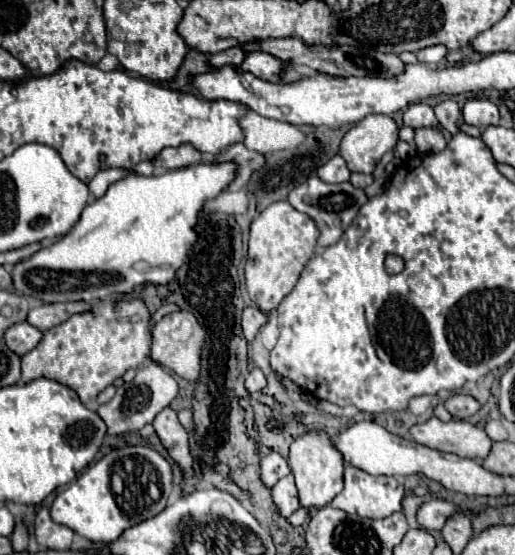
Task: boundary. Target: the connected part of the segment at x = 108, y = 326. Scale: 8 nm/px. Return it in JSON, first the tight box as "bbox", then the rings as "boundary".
{"bbox":[21,299,153,405],"boundary":[[[101,299],[99,303],[91,305],[89,311],[77,313],[77,315],[69,317],[65,323],[49,329],[43,335],[43,339],[39,341],[39,345],[21,357],[21,379],[23,379],[23,383],[29,383],[39,377],[53,379],[53,381],[59,381],[59,383],[71,387],[73,391],[77,391],[77,395],[81,397],[81,401],[85,405],[93,403],[95,397],[107,385],[111,385],[115,379],[119,379],[127,369],[137,369],[149,359],[151,329],[153,329],[153,319],[143,301],[139,301],[139,299],[131,299],[131,301],[129,299]]]}

